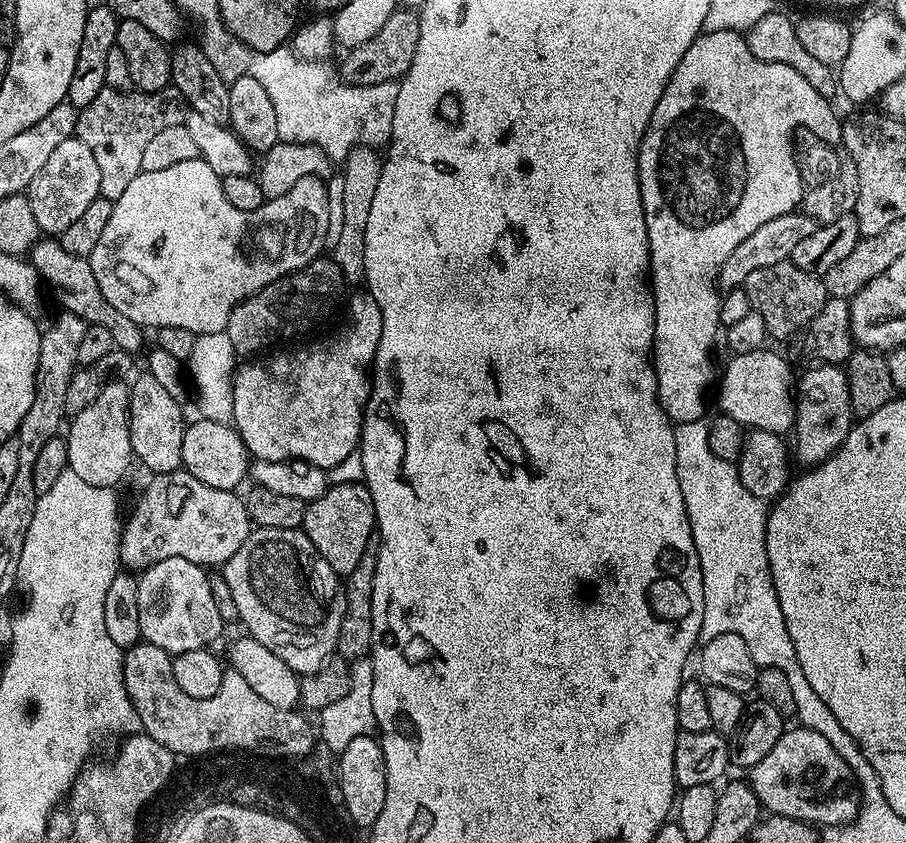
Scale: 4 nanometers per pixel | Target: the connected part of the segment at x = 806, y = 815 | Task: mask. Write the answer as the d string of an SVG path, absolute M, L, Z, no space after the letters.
M803 726L795 727L789 727L784 731L782 738L778 738L774 750L770 750L770 754L766 754L766 758L762 758L762 762L758 762L758 766L750 770L750 783L754 794L758 794L761 809L769 810L778 816L805 820L808 824L850 824L860 808L851 770L846 766L846 762L842 762L838 750L834 750L834 746L830 746L830 742L822 738L822 734Z

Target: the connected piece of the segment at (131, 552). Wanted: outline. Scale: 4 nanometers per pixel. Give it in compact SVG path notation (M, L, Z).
M183 470L162 472L151 477L152 481L144 488L140 501L132 508L122 524L120 534L120 564L128 570L143 570L154 566L154 562L162 562L166 558L186 558L186 562L194 562L201 566L216 564L223 566L227 560L234 558L238 546L246 542L248 533L254 525L248 516L245 501L236 497L235 491L214 490L214 486L206 486L194 478L194 474Z

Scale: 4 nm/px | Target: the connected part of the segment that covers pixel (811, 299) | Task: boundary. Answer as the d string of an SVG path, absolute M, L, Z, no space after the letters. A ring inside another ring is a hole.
M791 259L754 270L742 287L750 298L752 311L762 314L762 322L766 322L766 330L773 341L788 340L795 332L796 335L803 333L829 298L823 279L806 270L798 270Z

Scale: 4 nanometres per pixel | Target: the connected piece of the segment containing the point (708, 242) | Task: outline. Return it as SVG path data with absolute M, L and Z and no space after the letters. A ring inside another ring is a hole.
M718 30L717 32L704 32L693 42L690 50L686 50L686 54L682 54L682 62L678 62L678 66L674 70L666 90L662 90L662 98L658 98L658 106L654 106L654 114L646 126L644 137L640 143L640 155L638 157L640 162L640 197L644 207L646 230L648 231L650 287L652 297L656 303L651 361L653 368L656 370L656 395L660 397L660 405L664 407L664 413L668 415L673 425L703 420L706 416L706 413L704 413L704 395L707 394L708 387L711 386L712 382L714 384L714 376L712 380L712 347L716 344L716 331L721 331L722 328L720 323L721 293L718 291L718 277L722 262L726 262L726 258L730 258L730 253L733 252L734 246L738 246L738 242L743 242L746 238L750 238L750 234L754 234L754 230L758 230L758 226L770 222L770 218L778 218L787 212L795 212L801 207L805 192L802 182L796 177L796 170L792 166L792 160L789 155L789 129L796 125L797 122L803 122L803 124L811 125L811 128L816 129L820 136L833 139L837 143L841 141L841 117L836 117L835 110L828 104L831 104L829 97L818 94L818 90L814 90L814 86L810 86L810 82L806 82L806 78L802 78L802 74L798 74L798 70L790 70L790 66L782 66L778 62L762 62L762 58L754 58L754 54L750 54L747 39L741 33ZM704 192L706 194L712 192L710 198L724 202L724 222L714 224L708 230L694 230L692 232L692 230L684 228L672 216L672 212L666 206L666 202L694 202L696 194L704 194Z

